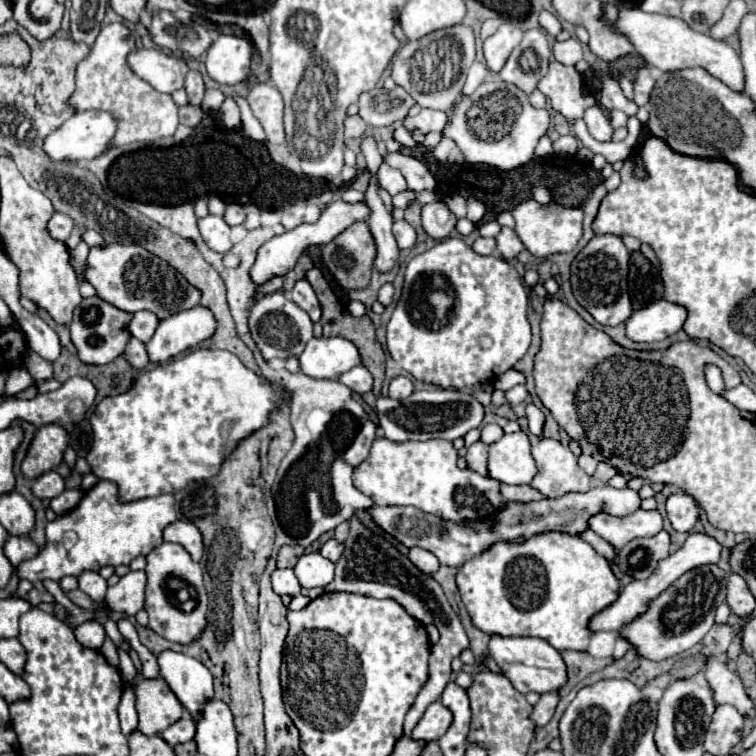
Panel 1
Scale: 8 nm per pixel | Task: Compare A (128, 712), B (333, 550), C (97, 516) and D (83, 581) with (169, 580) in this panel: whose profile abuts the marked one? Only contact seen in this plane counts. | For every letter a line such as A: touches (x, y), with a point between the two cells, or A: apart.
A: apart
B: apart
C: touches (154, 547)
D: apart

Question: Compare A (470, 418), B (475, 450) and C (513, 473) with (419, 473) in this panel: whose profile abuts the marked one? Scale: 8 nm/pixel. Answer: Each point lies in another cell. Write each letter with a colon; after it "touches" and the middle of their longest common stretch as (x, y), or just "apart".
A: touches (417, 440)
B: touches (477, 472)
C: touches (494, 479)

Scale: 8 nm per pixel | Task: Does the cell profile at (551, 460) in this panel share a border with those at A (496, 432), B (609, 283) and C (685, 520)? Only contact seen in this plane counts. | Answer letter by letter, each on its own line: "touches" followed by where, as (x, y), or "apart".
A: apart
B: apart
C: apart

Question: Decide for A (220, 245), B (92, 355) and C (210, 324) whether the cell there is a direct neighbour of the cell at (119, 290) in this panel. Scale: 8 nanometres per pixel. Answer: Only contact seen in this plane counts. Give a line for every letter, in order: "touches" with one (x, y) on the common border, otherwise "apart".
A: apart
B: touches (113, 304)
C: touches (180, 311)

